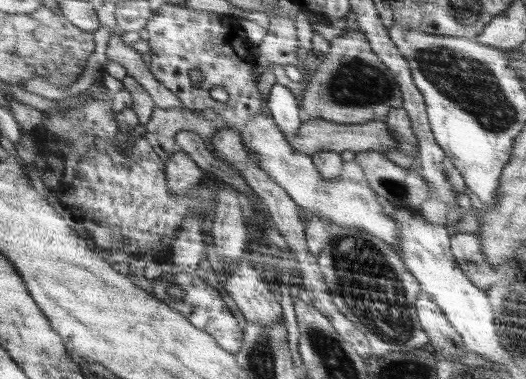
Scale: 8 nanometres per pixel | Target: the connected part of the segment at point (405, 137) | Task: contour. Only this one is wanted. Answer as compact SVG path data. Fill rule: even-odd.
M394 108L385 121L389 135L396 140L396 147L401 154L418 160L418 138L413 130L413 123L409 114L403 108Z

